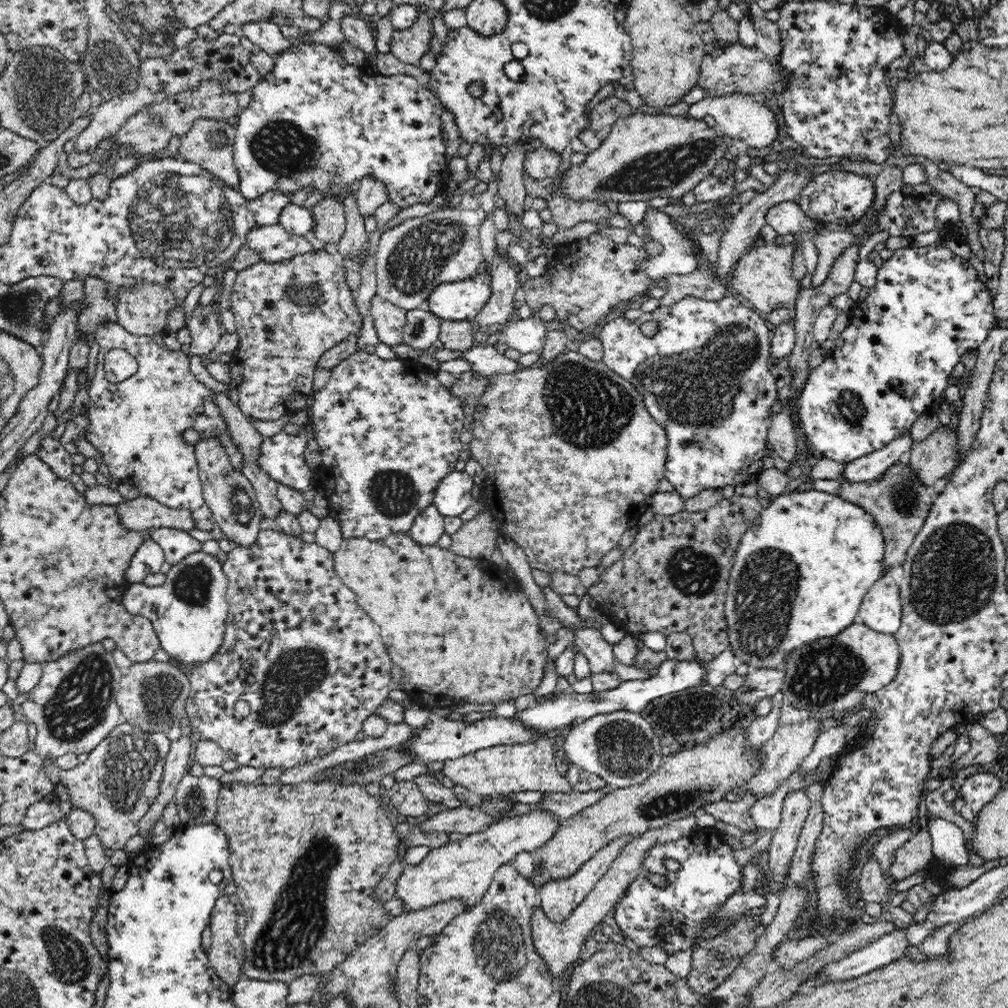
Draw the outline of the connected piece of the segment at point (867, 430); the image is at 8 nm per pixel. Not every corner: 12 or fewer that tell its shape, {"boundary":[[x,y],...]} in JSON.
{"boundary":[[938,242],[895,250],[799,394],[843,464],[937,409],[996,322]]}

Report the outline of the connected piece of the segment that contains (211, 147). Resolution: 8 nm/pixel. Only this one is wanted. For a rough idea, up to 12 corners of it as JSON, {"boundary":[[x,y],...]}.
{"boundary":[[194,121],[180,155],[240,189],[234,122]]}

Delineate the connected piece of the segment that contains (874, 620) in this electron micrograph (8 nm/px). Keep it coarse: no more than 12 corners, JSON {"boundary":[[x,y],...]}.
{"boundary":[[885,574],[866,593],[858,622],[894,635],[902,624],[899,585]]}

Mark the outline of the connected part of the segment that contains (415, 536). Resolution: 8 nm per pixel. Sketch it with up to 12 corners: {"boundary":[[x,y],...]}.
{"boundary":[[426,507],[408,533],[422,548],[434,546],[445,532],[444,517]]}

